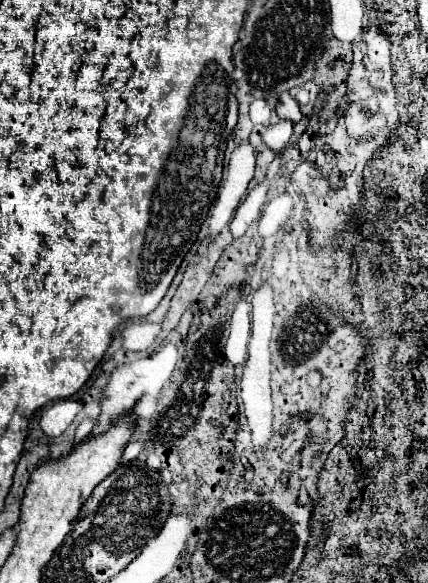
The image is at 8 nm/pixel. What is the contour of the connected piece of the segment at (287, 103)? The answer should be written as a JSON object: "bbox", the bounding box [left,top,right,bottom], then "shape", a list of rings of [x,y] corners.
{"bbox":[276,93,302,125],"shape":[[[290,93],[280,95],[280,103],[276,107],[276,113],[278,113],[280,119],[286,119],[286,121],[290,121],[294,125],[298,125],[302,121],[302,111],[300,111],[298,103],[290,97]]]}

